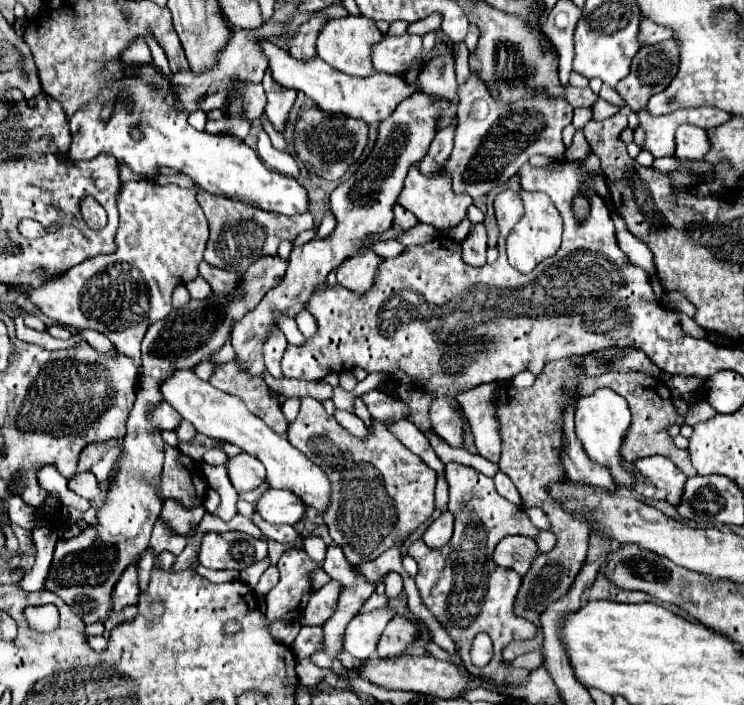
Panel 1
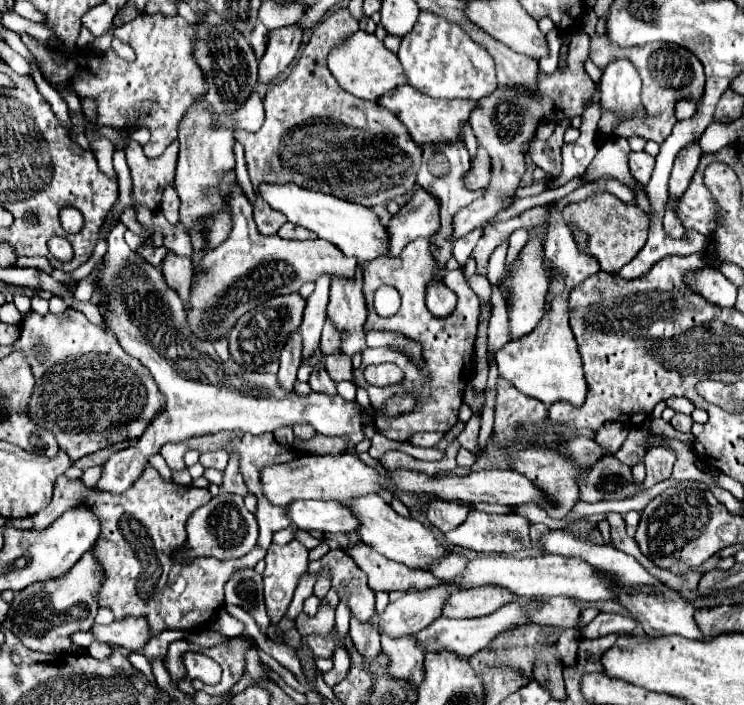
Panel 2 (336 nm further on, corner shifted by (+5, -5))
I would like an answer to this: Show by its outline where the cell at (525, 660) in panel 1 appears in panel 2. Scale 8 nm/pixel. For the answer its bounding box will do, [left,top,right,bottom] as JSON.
[581,612,637,640]

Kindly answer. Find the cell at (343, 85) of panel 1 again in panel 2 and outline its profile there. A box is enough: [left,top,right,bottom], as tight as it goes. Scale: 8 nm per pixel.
[377,86,475,144]

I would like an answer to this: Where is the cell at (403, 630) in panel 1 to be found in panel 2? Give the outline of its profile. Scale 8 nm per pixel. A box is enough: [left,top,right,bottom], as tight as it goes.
[415,600,529,656]

